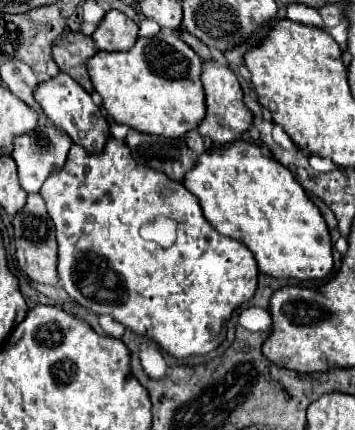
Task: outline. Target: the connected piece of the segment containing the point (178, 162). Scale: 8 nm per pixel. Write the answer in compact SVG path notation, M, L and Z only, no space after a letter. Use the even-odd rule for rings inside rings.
M130 130L126 144L138 164L160 170L178 182L184 182L186 172L190 172L196 164L196 156L188 148L186 138L156 138Z

